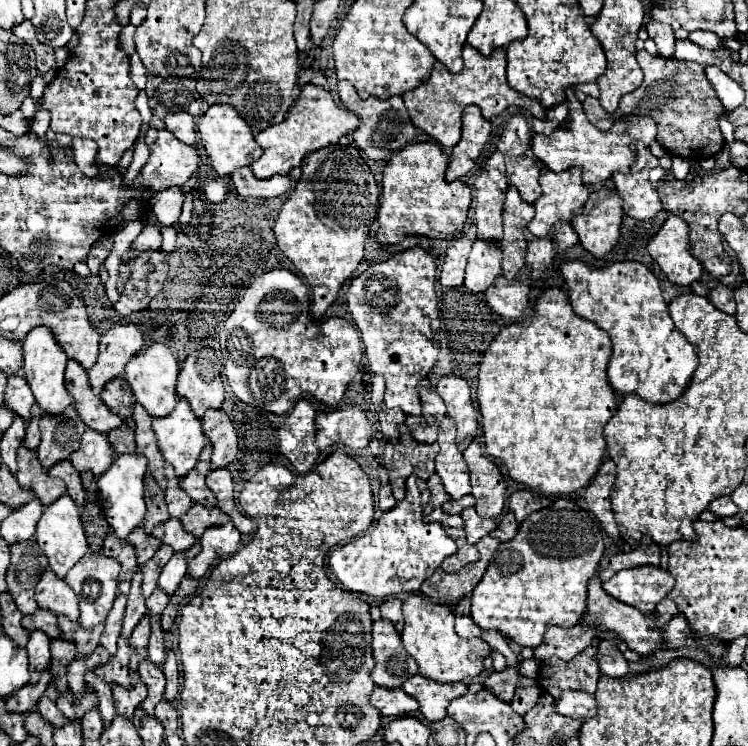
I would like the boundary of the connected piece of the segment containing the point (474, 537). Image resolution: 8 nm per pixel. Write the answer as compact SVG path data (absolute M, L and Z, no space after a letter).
M474 508L462 510L462 520L464 520L464 532L466 532L466 542L476 544L482 536L490 534L496 528L496 520L492 518L482 518L476 514Z

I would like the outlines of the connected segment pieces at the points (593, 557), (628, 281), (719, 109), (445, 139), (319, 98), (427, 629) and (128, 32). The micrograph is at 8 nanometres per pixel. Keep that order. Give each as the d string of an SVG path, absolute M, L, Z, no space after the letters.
M568 498L530 514L516 536L498 546L490 566L472 592L472 620L482 628L496 628L520 646L542 644L548 626L574 626L586 614L588 580L598 574L604 554L600 522Z
M568 260L562 264L562 276L574 312L596 322L612 338L614 350L608 364L612 388L620 396L636 392L654 404L674 400L690 382L698 358L696 348L676 330L658 278L644 264L630 260L612 262L604 268L594 268L582 260Z
M640 50L636 58L640 68L644 70L644 82L636 90L620 98L618 110L614 114L606 113L597 98L588 96L582 106L590 122L595 123L600 131L607 132L612 127L614 118L628 114L646 116L658 124L658 142L664 148L672 150L672 156L702 160L718 154L724 148L724 138L718 128L718 120L726 116L726 108L722 106L712 84L708 82L704 68L698 62L680 62L676 58L652 56L646 50Z
M464 44L462 56L464 56L464 68L458 74L448 72L442 66L442 62L436 62L426 82L402 94L402 100L408 108L412 124L416 128L422 128L428 136L432 136L446 148L452 148L458 144L460 130L462 130L462 110L468 104L480 106L484 118L488 120L492 116L502 114L508 106L514 104L514 90L508 86L508 80L506 80L506 54L502 48L496 48L490 56L482 56L476 48L472 48L470 44Z
M304 84L290 114L286 114L286 118L280 124L270 126L256 134L256 142L262 146L264 152L252 164L252 172L256 178L272 178L276 174L288 174L292 168L300 166L302 158L308 152L336 144L344 134L352 134L356 126L358 116L340 108L328 90L324 90L322 86Z
M416 592L404 600L404 630L402 642L406 652L416 660L418 672L422 676L434 678L438 682L456 682L478 676L484 666L482 660L488 656L490 646L482 638L460 638L454 630L454 612L450 606L430 602L424 594Z
M128 24L121 30L119 42L122 50L130 57L135 53L134 35L136 32L136 26Z

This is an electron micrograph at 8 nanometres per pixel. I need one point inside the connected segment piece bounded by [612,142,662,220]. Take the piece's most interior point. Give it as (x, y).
(641, 201)

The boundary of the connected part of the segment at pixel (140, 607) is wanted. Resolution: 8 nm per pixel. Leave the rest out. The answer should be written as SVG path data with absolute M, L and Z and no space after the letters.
M138 570L132 578L132 586L130 586L130 594L128 594L128 604L126 604L126 614L124 614L124 628L122 634L126 634L126 638L130 638L134 626L140 622L140 618L148 612L144 598L142 598L142 570Z

